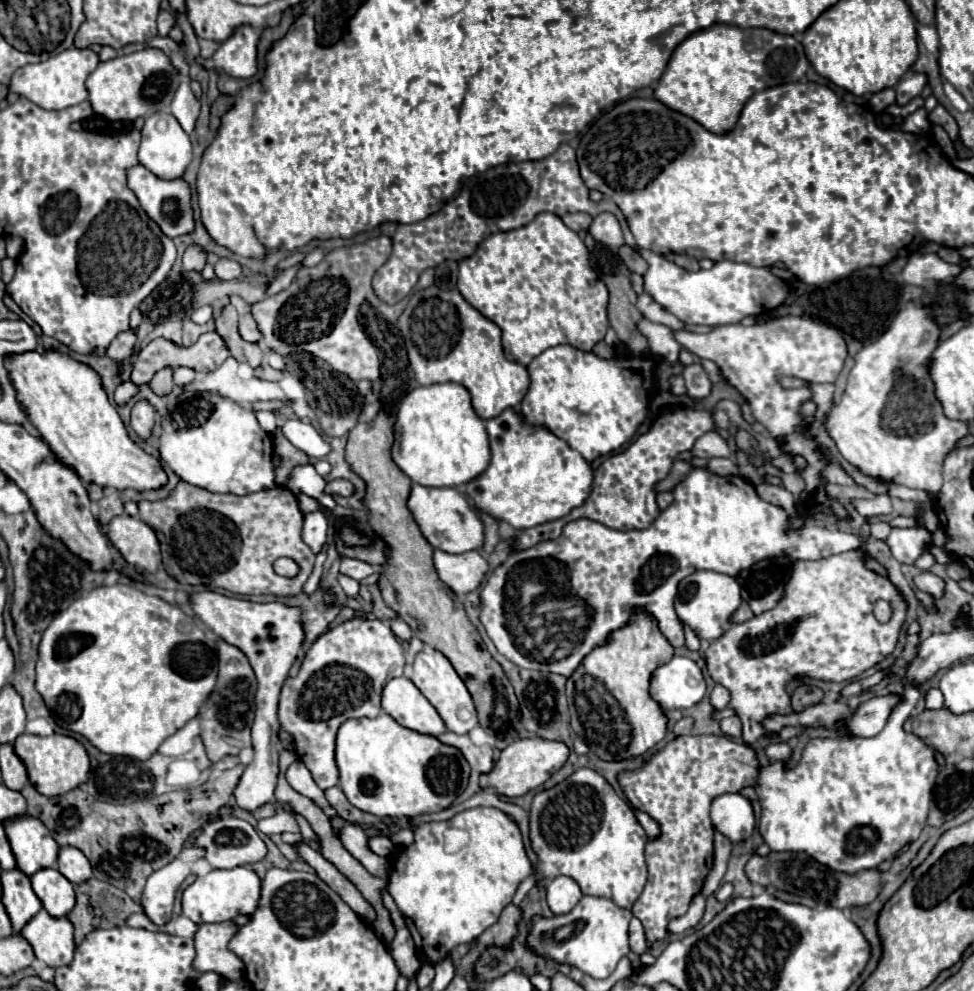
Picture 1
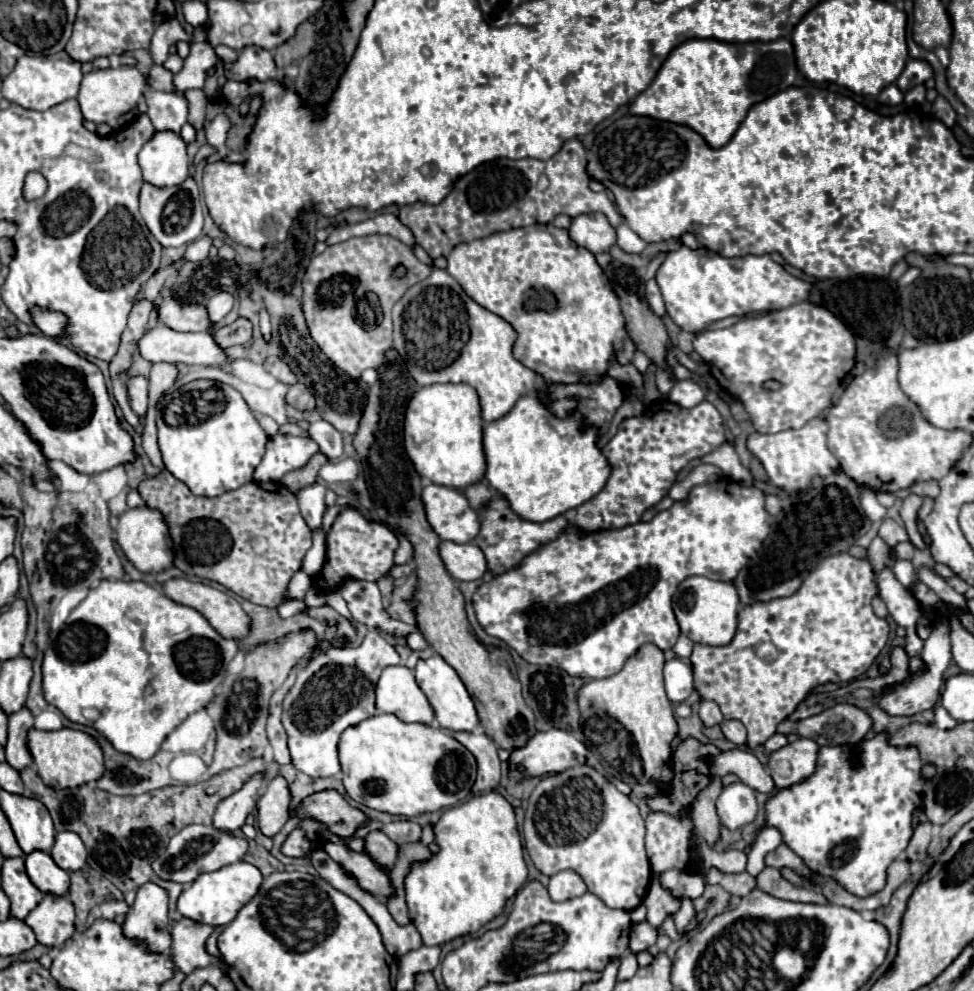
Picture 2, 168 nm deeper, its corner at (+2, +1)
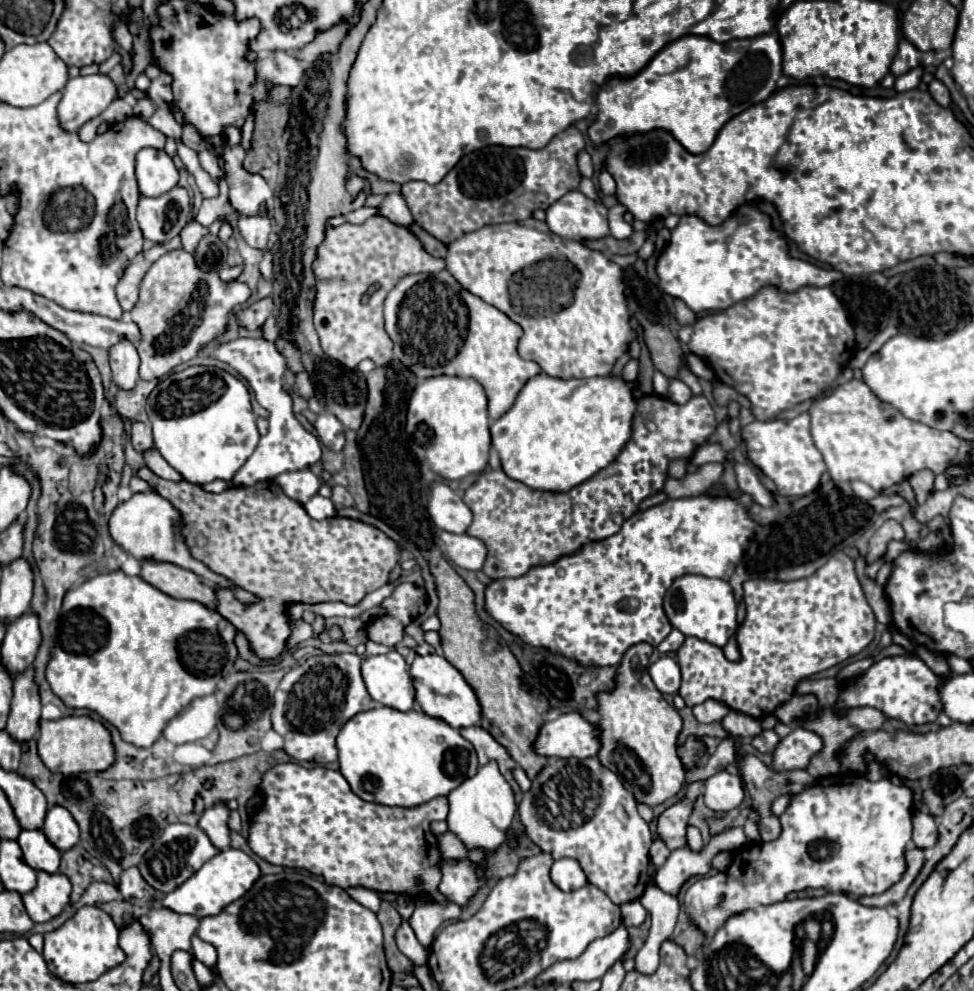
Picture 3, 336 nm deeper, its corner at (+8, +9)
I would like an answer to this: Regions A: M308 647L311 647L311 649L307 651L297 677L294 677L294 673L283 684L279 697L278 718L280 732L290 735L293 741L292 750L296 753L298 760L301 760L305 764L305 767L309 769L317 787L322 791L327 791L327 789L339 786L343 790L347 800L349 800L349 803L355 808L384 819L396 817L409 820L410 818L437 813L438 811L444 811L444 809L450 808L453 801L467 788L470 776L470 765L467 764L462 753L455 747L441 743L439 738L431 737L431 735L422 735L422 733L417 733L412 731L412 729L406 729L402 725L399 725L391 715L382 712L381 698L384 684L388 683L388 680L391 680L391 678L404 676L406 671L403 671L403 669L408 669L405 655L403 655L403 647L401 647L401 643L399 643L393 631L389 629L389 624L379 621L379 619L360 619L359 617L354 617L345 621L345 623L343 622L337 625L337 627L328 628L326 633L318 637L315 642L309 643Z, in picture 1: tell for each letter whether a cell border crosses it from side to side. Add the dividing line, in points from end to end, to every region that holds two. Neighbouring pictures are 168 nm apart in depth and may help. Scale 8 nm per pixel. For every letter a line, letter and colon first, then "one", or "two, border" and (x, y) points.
A: two, border (382, 713), (373, 717), (348, 718), (337, 729), (334, 761), (338, 772), (338, 785)

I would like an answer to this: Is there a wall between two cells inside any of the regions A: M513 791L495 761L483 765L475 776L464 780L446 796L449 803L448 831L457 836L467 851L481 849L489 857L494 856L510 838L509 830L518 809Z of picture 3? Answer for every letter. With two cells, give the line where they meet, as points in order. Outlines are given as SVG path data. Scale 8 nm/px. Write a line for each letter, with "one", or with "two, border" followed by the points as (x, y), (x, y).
A: one

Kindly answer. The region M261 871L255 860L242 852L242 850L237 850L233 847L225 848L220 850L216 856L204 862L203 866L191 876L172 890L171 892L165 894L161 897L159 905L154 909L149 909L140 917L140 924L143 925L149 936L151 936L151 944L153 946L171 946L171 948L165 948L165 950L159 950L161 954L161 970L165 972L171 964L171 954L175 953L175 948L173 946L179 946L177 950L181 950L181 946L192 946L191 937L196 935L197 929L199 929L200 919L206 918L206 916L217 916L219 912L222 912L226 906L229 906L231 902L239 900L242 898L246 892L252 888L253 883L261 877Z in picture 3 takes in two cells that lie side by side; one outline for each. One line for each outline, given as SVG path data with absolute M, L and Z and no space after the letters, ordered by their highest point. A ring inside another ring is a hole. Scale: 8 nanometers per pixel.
M228 847L204 862L203 866L191 878L185 880L175 890L162 896L159 906L200 919L206 918L206 916L217 916L231 902L242 898L261 875L259 866L253 858L242 850Z
M157 905L154 909L149 909L140 917L140 924L143 925L149 936L151 936L151 944L153 946L171 946L171 948L165 948L165 950L159 950L161 954L161 970L165 972L171 964L171 954L175 953L173 946L179 946L177 950L181 950L181 946L192 946L191 937L196 935L197 929L199 929L200 918L189 914L181 914L174 912L169 908L164 908Z

